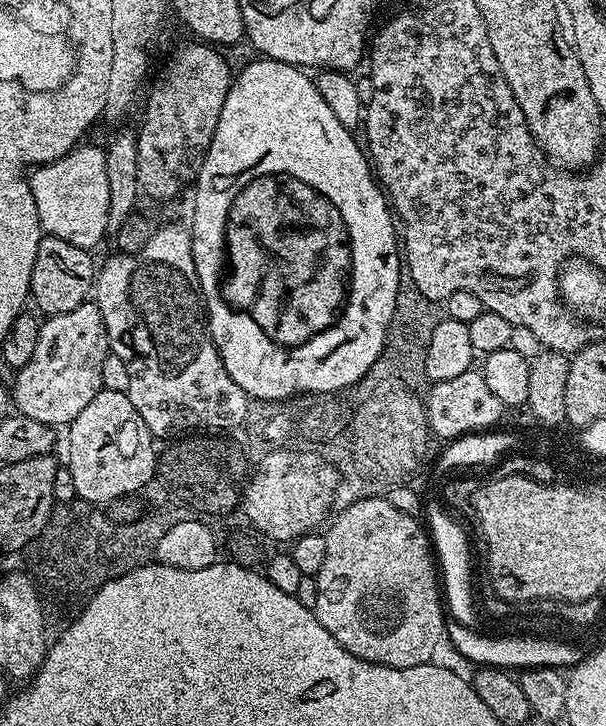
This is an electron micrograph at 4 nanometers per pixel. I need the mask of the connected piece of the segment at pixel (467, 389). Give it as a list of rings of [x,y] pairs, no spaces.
[[[469,370],[466,374],[458,374],[458,378],[437,380],[431,385],[428,396],[426,392],[426,407],[428,410],[428,424],[433,437],[441,438],[444,442],[458,439],[460,436],[473,432],[483,432],[497,427],[500,415],[506,412],[502,402],[486,386],[483,371]]]

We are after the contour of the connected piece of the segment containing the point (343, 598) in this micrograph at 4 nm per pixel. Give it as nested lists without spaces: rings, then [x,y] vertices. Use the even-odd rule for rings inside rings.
[[[386,498],[354,501],[339,509],[326,528],[326,558],[318,570],[316,617],[344,649],[371,664],[387,668],[422,666],[433,659],[440,639],[445,639],[446,604],[441,589],[432,580],[425,525],[410,514],[402,514]]]

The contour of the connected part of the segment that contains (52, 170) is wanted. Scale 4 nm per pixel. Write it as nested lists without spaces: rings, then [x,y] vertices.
[[[81,143],[62,158],[39,165],[28,176],[28,185],[34,194],[34,206],[38,206],[41,229],[49,236],[62,238],[62,242],[92,250],[110,232],[110,185],[106,182],[105,149],[88,143]]]

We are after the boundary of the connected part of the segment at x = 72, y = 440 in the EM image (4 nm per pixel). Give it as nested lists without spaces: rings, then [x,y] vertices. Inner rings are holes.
[[[101,388],[94,402],[67,425],[66,432],[67,467],[80,492],[89,499],[108,499],[148,479],[152,471],[150,430],[146,422],[142,422],[138,410],[134,410],[134,402],[130,402],[127,392]]]

